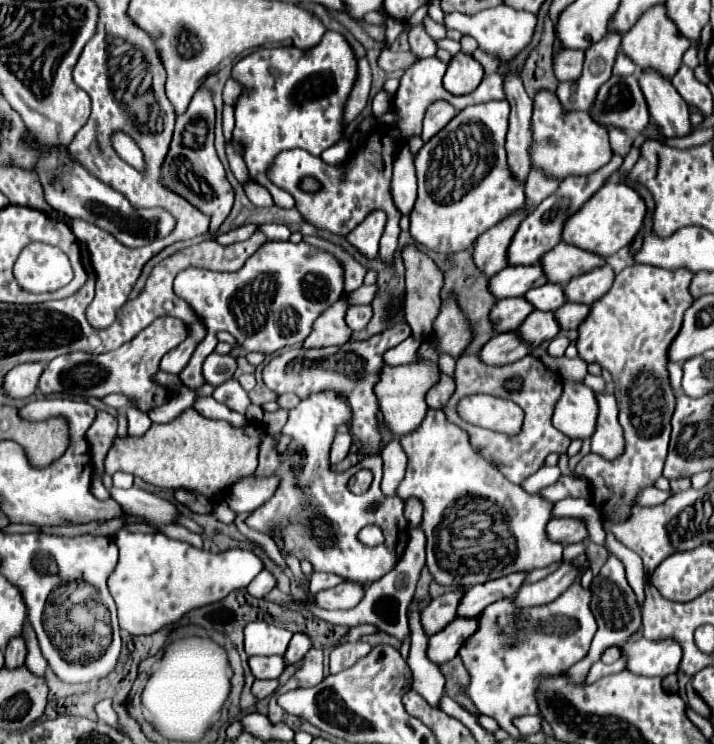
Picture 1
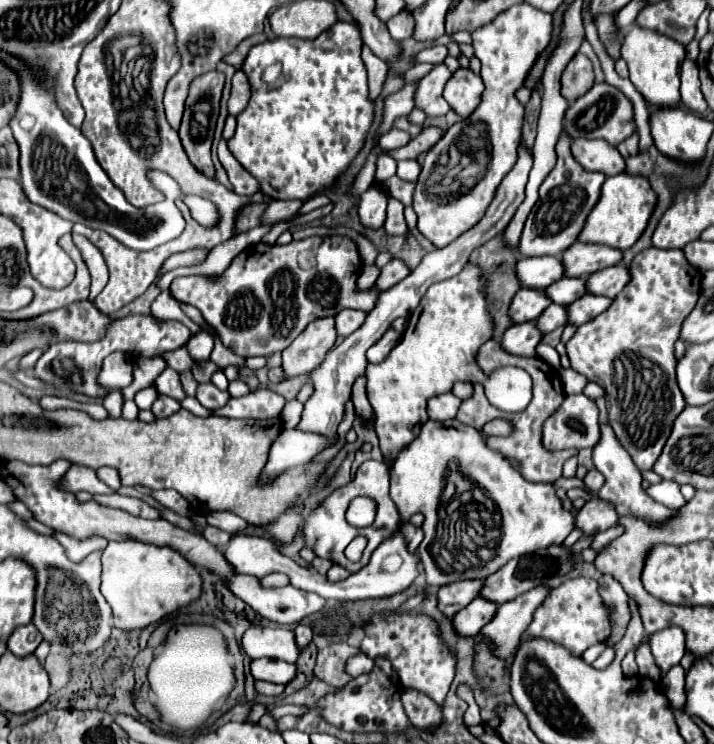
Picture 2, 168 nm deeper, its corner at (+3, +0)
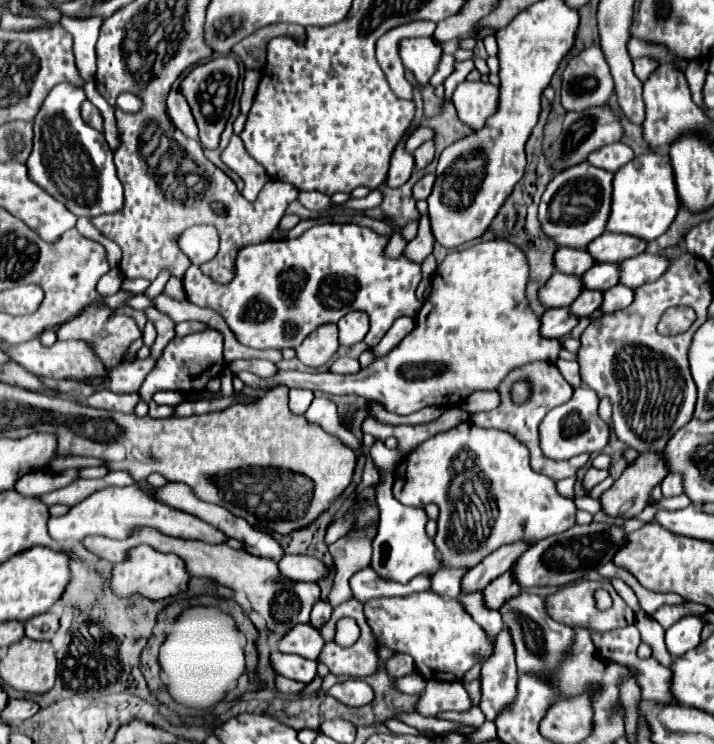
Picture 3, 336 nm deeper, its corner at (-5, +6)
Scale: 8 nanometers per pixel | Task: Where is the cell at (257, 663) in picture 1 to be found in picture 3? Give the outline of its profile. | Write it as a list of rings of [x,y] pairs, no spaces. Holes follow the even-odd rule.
[[[274,653],[270,659],[274,669],[288,679],[310,683],[316,677],[316,667],[318,667],[316,661],[304,659],[300,655],[290,655],[290,653]]]

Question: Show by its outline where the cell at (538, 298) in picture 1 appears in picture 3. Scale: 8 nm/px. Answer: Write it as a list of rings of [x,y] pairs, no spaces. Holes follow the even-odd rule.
[[[596,263],[582,275],[582,279],[586,289],[608,291],[620,281],[620,263]]]

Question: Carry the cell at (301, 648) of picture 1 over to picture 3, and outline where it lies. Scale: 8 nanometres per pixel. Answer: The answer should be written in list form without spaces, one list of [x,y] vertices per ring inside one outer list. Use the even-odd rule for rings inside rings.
[[[316,601],[316,605],[312,607],[312,625],[316,627],[316,629],[320,629],[328,619],[330,619],[330,615],[332,615],[332,605],[330,605],[330,601]]]

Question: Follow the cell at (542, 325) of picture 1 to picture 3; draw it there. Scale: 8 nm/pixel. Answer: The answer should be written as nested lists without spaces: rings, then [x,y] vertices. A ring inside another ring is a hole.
[[[584,289],[584,291],[580,293],[580,297],[570,305],[572,313],[576,313],[578,317],[588,317],[588,315],[592,315],[592,313],[600,307],[602,295],[604,295],[604,293],[600,293],[600,291]]]

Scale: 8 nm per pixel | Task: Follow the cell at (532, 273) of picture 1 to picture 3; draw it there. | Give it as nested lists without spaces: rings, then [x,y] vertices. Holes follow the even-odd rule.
[[[560,247],[554,255],[554,265],[558,271],[568,275],[584,275],[592,265],[594,257],[586,249],[572,249],[572,247]]]

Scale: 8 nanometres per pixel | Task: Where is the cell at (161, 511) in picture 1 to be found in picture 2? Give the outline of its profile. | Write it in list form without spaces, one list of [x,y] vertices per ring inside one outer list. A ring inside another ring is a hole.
[[[72,465],[70,467],[70,471],[64,477],[64,489],[72,491],[72,493],[88,491],[92,495],[96,495],[96,493],[110,495],[112,493],[112,489],[96,477],[96,471],[94,469],[86,469],[82,465]]]

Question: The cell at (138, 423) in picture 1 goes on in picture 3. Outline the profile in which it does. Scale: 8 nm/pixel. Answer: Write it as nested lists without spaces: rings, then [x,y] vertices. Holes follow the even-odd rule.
[[[214,329],[190,333],[184,337],[174,337],[170,345],[164,349],[162,357],[158,359],[156,367],[148,373],[144,385],[140,387],[140,397],[144,401],[150,401],[156,391],[180,391],[180,393],[190,393],[190,391],[202,391],[208,383],[210,377],[218,377],[224,367],[224,355],[222,355],[222,343],[224,337],[222,333]]]

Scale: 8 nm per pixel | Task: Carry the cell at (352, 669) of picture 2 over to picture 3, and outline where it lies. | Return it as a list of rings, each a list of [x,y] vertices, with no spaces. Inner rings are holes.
[[[396,653],[388,663],[386,663],[386,669],[392,677],[406,677],[406,675],[412,675],[416,673],[416,667],[414,667],[414,661],[412,657],[404,655],[404,653]]]

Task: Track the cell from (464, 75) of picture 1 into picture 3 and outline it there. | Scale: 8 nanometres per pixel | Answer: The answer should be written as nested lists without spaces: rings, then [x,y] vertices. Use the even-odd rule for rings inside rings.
[[[464,81],[456,87],[452,103],[462,123],[470,129],[482,129],[484,121],[498,109],[498,89],[492,83]]]

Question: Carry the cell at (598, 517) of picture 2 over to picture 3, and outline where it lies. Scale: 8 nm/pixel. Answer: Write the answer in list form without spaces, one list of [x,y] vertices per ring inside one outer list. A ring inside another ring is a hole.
[[[640,453],[620,475],[620,479],[600,497],[602,511],[612,517],[636,517],[650,501],[650,493],[668,475],[660,453]]]

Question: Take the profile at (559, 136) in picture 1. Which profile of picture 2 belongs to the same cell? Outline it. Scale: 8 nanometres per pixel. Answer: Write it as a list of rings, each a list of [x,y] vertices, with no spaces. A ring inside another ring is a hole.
[[[574,139],[572,155],[584,169],[602,171],[608,177],[626,169],[618,149],[610,143],[604,143],[604,139]]]

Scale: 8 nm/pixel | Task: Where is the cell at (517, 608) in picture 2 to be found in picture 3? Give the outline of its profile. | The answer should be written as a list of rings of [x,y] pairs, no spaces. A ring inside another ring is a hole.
[[[504,629],[494,641],[494,655],[482,665],[480,671],[482,697],[478,707],[488,721],[496,721],[496,717],[512,705],[516,699],[516,685],[518,669],[514,661],[514,645],[510,633]]]

